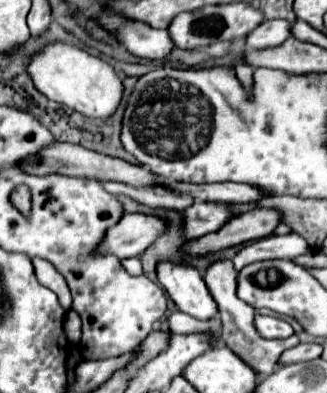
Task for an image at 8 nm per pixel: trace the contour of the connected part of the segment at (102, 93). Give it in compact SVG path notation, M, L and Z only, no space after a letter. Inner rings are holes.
M66 43L48 45L38 55L34 55L28 73L42 95L90 119L110 119L122 103L124 85L122 79L116 75L116 71L106 61L92 57L74 45Z

